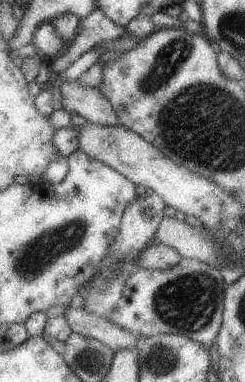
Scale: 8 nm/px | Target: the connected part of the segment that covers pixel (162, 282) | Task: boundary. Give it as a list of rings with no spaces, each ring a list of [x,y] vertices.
[[[182,257],[176,266],[166,270],[140,268],[126,280],[122,298],[114,304],[114,310],[108,314],[108,320],[132,332],[134,336],[145,338],[158,334],[184,335],[209,349],[222,326],[224,293],[228,285],[219,268],[188,257]]]

